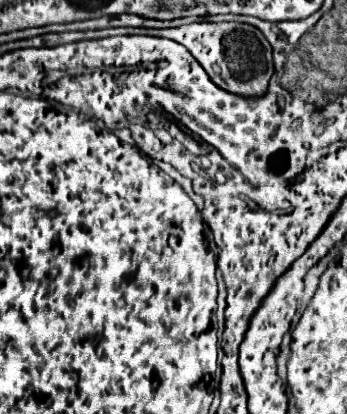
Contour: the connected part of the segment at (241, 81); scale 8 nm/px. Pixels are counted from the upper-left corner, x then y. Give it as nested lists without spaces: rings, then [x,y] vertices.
[[[194,22],[180,28],[168,28],[168,30],[148,30],[148,28],[108,28],[100,30],[100,38],[104,36],[120,36],[120,34],[146,34],[146,36],[160,36],[170,38],[182,46],[200,62],[200,66],[206,70],[210,80],[224,88],[226,92],[238,94],[238,96],[262,96],[268,90],[268,82],[274,74],[272,64],[272,48],[264,34],[248,24],[238,22]]]

